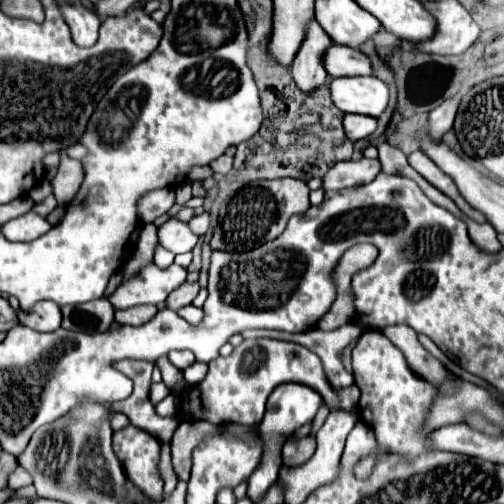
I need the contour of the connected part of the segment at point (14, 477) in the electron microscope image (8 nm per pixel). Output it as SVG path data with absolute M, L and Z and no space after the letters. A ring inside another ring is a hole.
M17 467L17 469L9 475L9 479L7 479L7 485L9 485L9 489L13 489L13 491L17 491L17 489L21 489L21 487L27 487L27 485L31 485L31 483L33 483L31 475L29 475L25 469L21 469L21 467Z

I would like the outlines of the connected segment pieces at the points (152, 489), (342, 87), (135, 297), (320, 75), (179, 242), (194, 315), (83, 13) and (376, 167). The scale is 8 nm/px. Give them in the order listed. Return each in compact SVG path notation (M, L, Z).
M129 425L113 433L113 451L123 465L123 471L131 483L151 497L151 501L163 499L163 481L159 477L159 441L135 425Z
M335 77L329 81L333 105L343 113L377 117L385 111L389 89L377 77Z
M155 263L145 265L143 269L139 269L139 273L135 277L129 277L125 281L121 281L121 285L113 291L113 295L109 295L109 301L115 309L129 309L135 305L157 305L161 301L167 299L167 295L179 287L183 281L187 279L187 269L179 267L179 265L169 265L167 269L159 269Z
M317 21L309 25L307 37L291 65L291 77L301 93L315 93L327 81L327 71L323 69L323 53L331 45L329 35L321 29Z
M169 219L159 227L159 243L173 253L187 253L197 245L199 237L189 229L185 221Z
M187 305L187 307L183 307L183 309L179 309L177 311L185 321L189 321L189 323L199 323L201 319L203 319L203 309L197 309L195 305Z
M61 3L61 11L63 11L67 25L71 27L71 37L75 45L79 47L95 45L99 37L101 19L95 13L91 13L83 3L75 3L75 5Z
M359 159L335 163L323 177L323 189L345 189L371 183L381 173L379 159Z

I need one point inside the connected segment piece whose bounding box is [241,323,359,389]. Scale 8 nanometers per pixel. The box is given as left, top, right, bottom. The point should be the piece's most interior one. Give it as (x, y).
(327, 346)

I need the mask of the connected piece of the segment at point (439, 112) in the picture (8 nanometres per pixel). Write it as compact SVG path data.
M449 99L449 101L443 101L443 105L439 105L437 109L429 113L429 135L433 139L441 139L443 133L453 127L457 105L459 103L455 99Z

